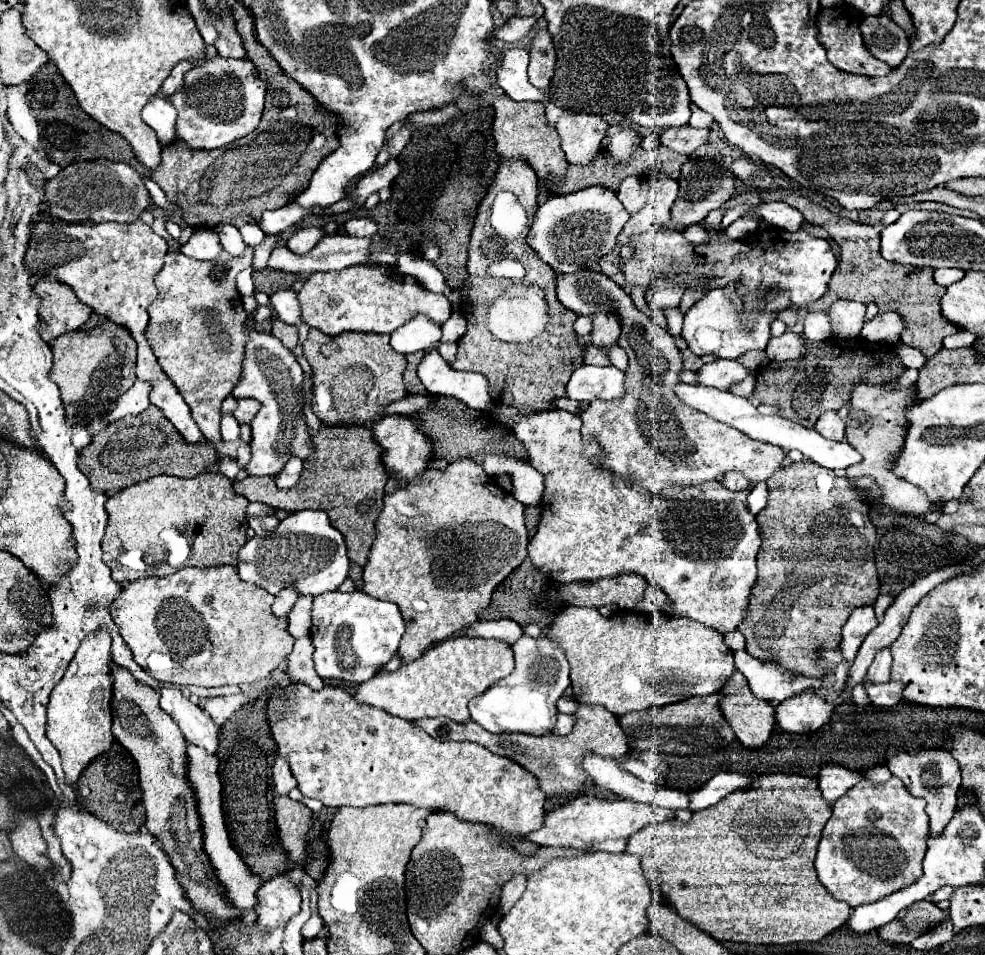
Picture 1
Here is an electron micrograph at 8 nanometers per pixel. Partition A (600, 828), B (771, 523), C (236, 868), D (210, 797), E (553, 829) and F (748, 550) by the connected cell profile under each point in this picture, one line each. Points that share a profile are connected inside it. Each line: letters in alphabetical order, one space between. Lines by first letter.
A E
B
C D
F

